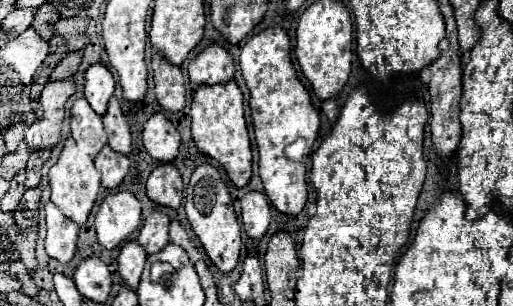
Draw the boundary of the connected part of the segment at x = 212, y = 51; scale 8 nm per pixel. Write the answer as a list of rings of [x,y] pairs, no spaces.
[[[208,46],[200,52],[188,66],[188,76],[192,84],[192,92],[198,90],[202,84],[226,84],[234,78],[236,66],[232,56],[222,46]]]

